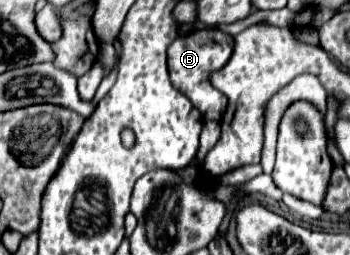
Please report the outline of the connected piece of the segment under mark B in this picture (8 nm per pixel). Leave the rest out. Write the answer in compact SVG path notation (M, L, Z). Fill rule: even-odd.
M218 28L192 30L190 34L186 34L186 38L176 38L168 48L170 80L176 90L180 90L184 96L190 98L190 102L200 110L204 120L220 120L226 110L228 100L208 82L208 74L212 70L222 68L232 56L232 50L234 50L234 38Z

